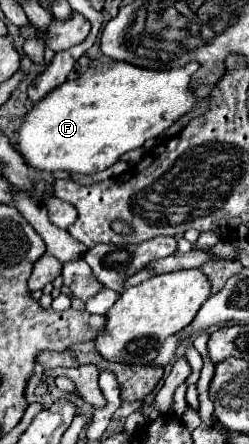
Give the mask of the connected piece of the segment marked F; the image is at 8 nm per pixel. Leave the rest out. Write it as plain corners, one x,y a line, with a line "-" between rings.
111,61
105,65
89,67
87,73
77,79
69,79
51,93
47,93
33,109
25,115
19,135
17,135
17,151
23,161
45,173
67,171
75,175
93,175
107,167
111,167
123,153
139,149
147,139
159,137
167,127
171,127
181,115
189,113
195,95
191,91
191,75
199,69
199,65
189,63
183,69
175,71
149,71
139,69
135,65

